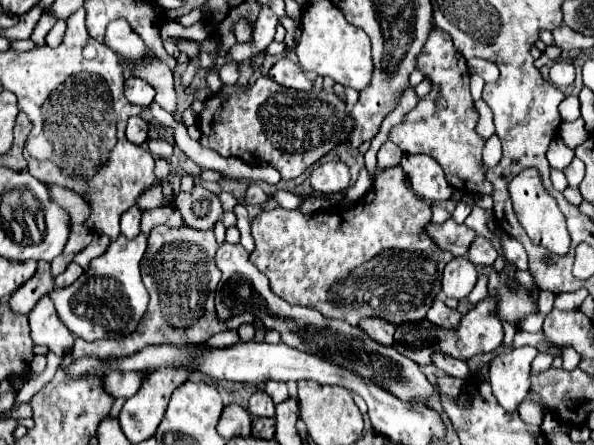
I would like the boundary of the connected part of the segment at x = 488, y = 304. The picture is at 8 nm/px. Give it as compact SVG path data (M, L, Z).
M487 295L467 315L463 315L457 329L439 329L439 349L457 359L469 359L477 353L485 353L485 349L497 349L501 341L503 327L493 295Z

